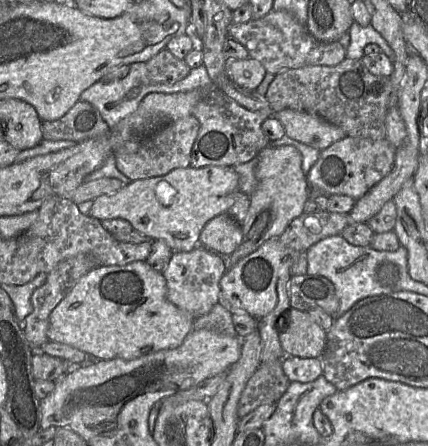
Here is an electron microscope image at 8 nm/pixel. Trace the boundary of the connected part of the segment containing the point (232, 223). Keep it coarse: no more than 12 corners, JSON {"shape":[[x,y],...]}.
{"shape":[[228,214],[212,218],[200,244],[231,255],[241,244],[242,225]]}

